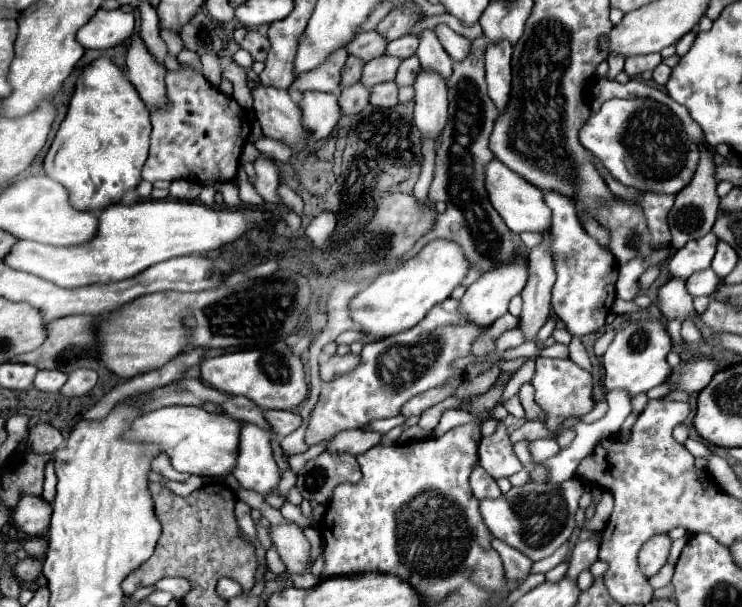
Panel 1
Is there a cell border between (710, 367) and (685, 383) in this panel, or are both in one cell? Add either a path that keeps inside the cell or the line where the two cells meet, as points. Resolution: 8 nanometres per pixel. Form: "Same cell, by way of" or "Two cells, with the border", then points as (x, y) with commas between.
Same cell, by way of (697, 375)

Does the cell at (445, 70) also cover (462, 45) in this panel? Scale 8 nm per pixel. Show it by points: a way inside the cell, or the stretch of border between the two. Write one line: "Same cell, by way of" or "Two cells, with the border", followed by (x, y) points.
Two cells, with the border (433, 30), (436, 36), (438, 36), (438, 40), (442, 43), (444, 50), (446, 50), (448, 56), (453, 61)

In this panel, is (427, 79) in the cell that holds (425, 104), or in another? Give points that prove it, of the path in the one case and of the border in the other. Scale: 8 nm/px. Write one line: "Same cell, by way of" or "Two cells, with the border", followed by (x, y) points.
Same cell, by way of (423, 92)

